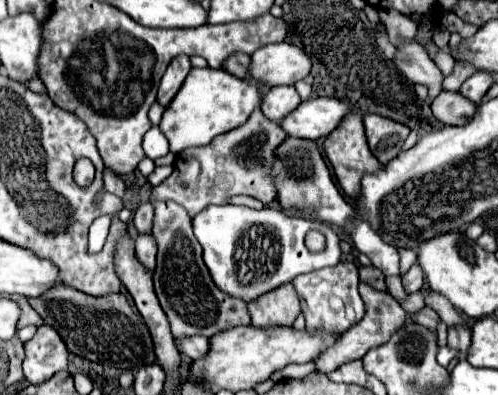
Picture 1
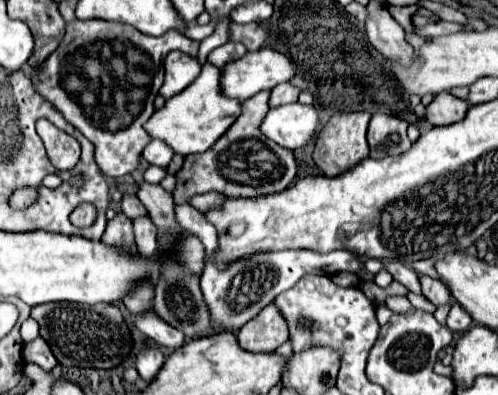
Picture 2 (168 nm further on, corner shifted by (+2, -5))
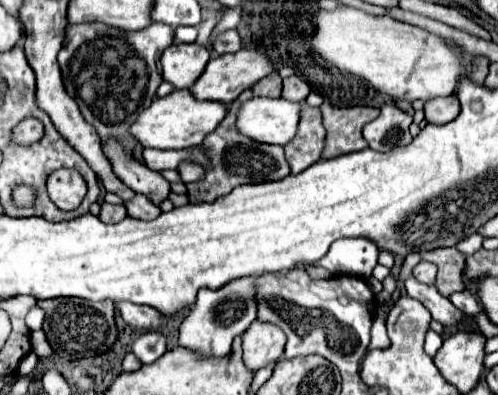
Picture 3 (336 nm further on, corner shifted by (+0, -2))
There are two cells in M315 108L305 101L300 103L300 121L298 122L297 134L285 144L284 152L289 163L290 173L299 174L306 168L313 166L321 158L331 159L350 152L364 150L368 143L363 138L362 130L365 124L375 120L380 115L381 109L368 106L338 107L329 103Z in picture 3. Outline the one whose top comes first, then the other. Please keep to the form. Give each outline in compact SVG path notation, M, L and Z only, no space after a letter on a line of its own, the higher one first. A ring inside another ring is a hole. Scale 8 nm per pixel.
M305 101L300 107L297 134L284 146L290 173L294 175L321 159L326 137L320 108L309 106Z
M329 103L321 105L320 111L326 132L321 158L336 158L368 147L363 138L363 127L375 120L380 115L381 109L361 105L348 107L333 106Z

